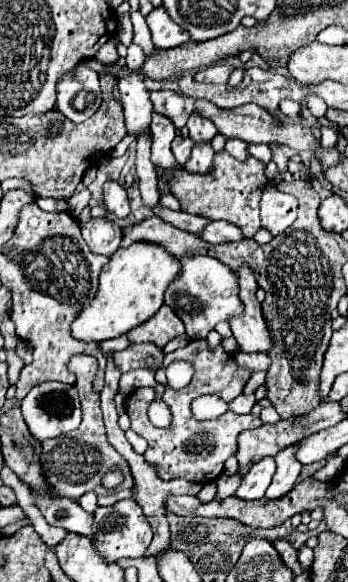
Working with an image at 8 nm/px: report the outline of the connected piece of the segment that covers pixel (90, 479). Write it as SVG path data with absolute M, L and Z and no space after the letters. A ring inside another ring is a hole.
M72 356L68 368L78 376L76 380L76 390L80 394L80 404L82 404L82 424L74 430L68 432L68 436L58 436L52 440L42 442L42 468L46 474L46 480L54 484L56 492L64 498L76 500L84 492L96 492L96 494L108 494L106 488L102 488L102 476L106 474L108 468L120 468L124 474L124 482L120 488L130 488L132 486L132 476L126 460L118 456L114 448L110 448L106 440L106 430L102 422L102 412L100 412L100 394L92 390L92 378L96 372L96 360L92 356Z

